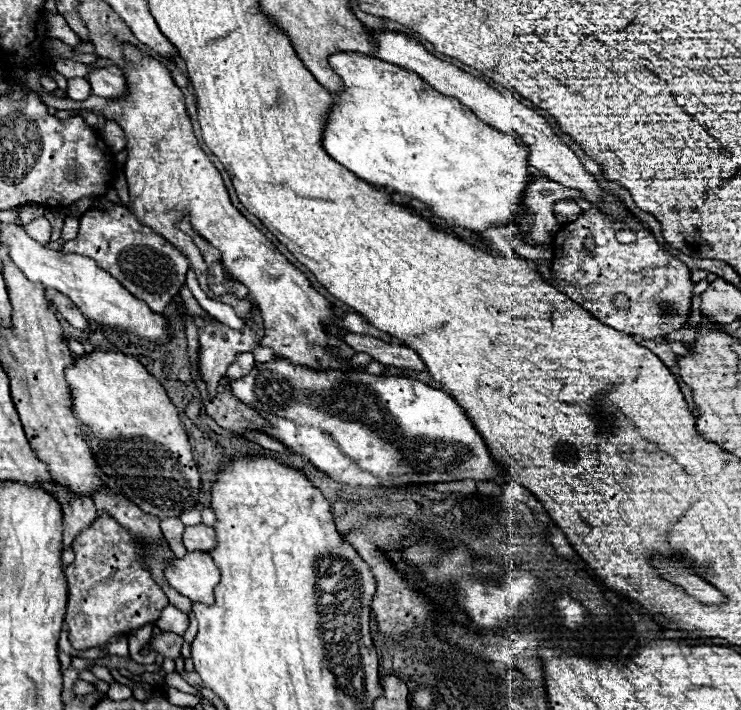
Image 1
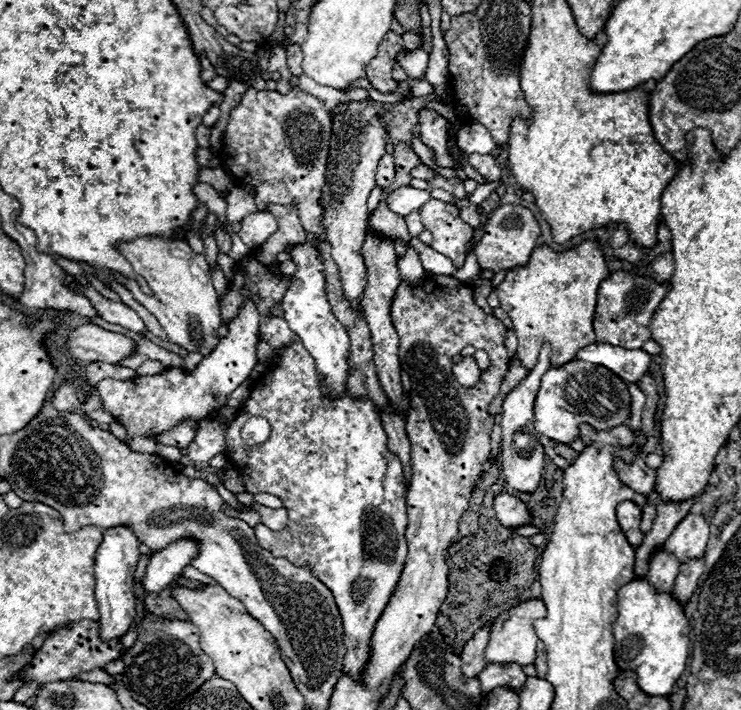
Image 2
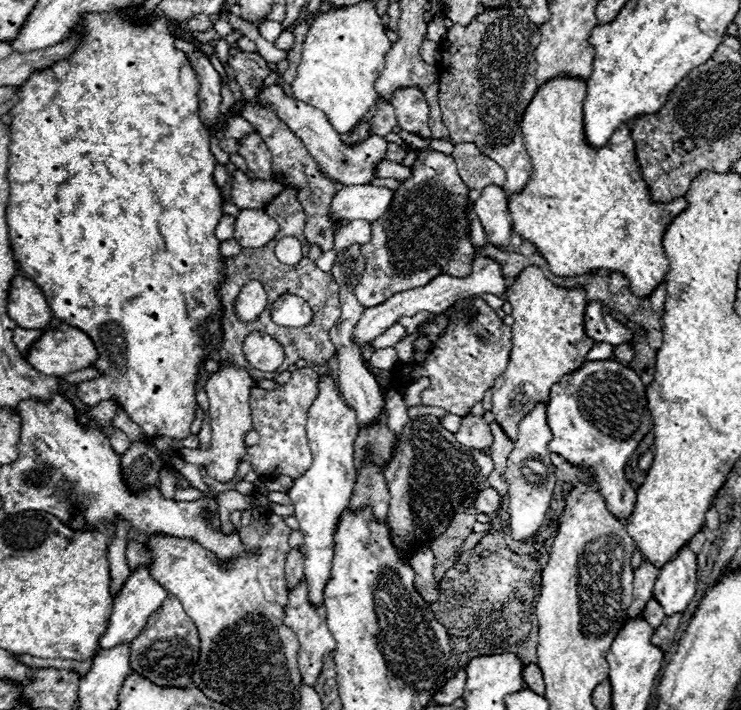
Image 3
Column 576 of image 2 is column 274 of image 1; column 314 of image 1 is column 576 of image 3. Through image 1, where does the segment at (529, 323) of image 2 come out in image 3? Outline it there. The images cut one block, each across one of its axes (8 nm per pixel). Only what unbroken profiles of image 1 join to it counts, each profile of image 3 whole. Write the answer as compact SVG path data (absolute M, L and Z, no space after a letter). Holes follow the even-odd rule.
M538 266L524 268L512 286L506 290L506 300L512 304L512 354L506 372L496 382L496 392L492 392L492 414L498 424L502 424L504 434L516 442L518 438L518 424L536 404L546 404L548 394L554 382L560 376L578 370L586 362L588 350L594 346L594 340L586 338L584 334L584 310L586 310L586 292L584 290L568 290L554 286Z

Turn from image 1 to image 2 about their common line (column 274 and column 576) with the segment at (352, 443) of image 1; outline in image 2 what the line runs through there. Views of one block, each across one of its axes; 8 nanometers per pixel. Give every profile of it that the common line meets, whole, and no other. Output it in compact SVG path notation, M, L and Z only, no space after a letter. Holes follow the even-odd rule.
M572 360L560 368L550 368L544 374L534 402L534 426L542 436L560 444L570 444L578 438L578 424L582 422L590 424L594 430L626 424L630 418L630 404L632 396L628 384L618 378L618 374L590 362Z

